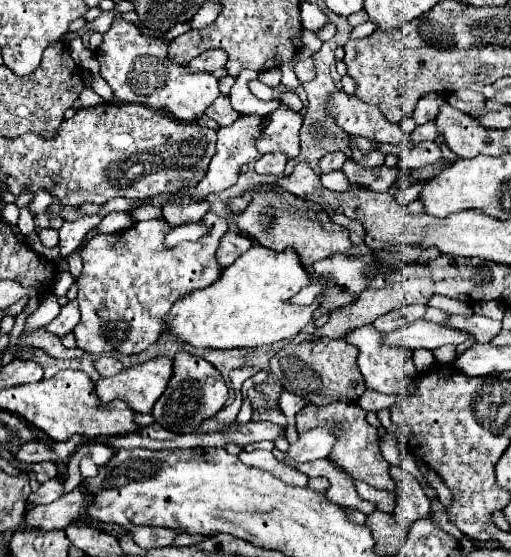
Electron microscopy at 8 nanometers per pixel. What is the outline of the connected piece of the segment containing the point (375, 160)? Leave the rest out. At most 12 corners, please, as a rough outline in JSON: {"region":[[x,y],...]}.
{"region":[[350,142],[352,158],[361,166],[384,164],[385,154],[372,151],[364,155]]}

